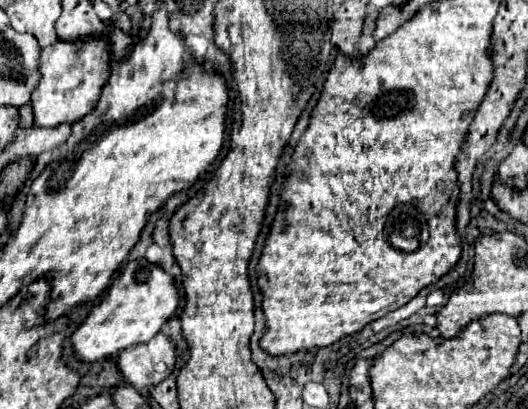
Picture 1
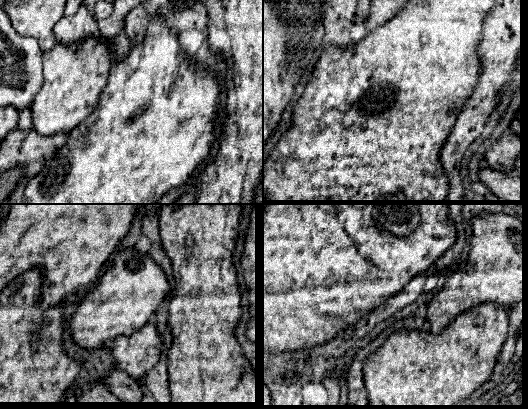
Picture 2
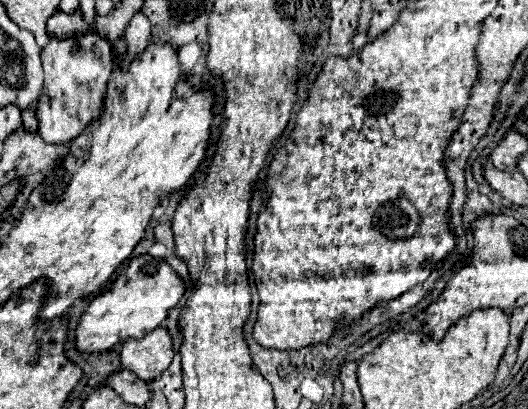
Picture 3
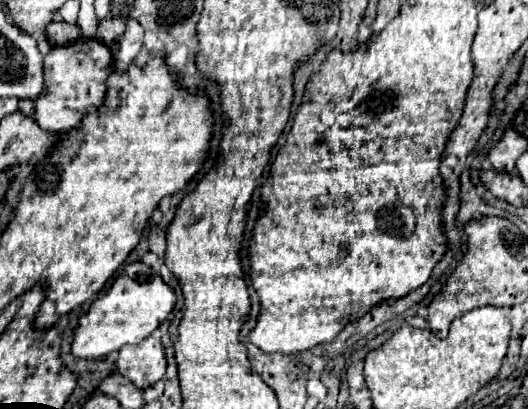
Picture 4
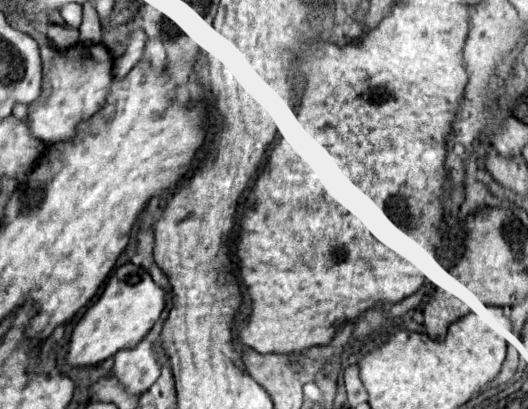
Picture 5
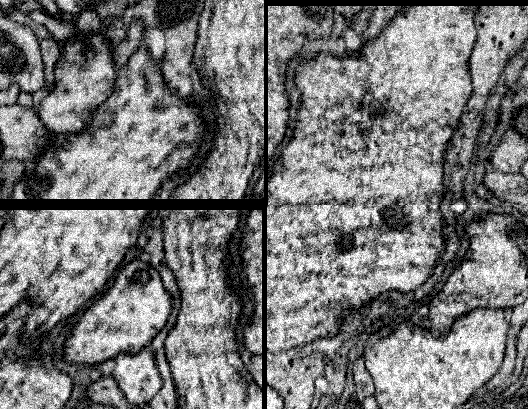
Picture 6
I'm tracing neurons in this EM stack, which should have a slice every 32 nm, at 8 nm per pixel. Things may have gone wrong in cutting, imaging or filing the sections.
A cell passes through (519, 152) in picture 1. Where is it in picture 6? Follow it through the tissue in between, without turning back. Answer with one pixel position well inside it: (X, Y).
(513, 151)

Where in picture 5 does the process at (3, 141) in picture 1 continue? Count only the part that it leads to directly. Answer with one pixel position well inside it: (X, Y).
(4, 108)

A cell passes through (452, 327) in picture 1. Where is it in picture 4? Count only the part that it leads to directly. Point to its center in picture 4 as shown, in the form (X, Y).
(498, 269)

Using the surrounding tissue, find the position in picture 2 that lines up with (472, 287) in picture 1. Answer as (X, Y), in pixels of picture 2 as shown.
(468, 274)

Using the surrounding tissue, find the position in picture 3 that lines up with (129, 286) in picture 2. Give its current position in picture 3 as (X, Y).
(144, 289)

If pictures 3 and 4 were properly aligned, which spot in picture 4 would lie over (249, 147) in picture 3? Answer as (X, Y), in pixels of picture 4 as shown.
(252, 149)

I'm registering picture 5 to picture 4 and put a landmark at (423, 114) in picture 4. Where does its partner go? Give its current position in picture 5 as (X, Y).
(426, 106)

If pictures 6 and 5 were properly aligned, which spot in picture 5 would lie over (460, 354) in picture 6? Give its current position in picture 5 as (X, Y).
(460, 353)

